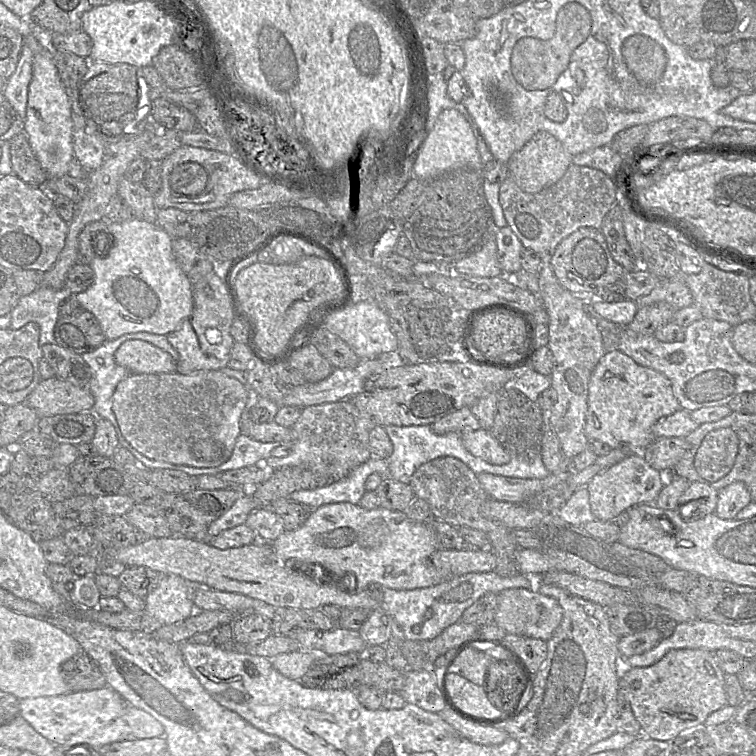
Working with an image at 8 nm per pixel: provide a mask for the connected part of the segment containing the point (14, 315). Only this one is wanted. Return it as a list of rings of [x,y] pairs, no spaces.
[[[40,286],[30,295],[22,296],[12,309],[9,329],[17,330],[33,322],[40,329],[40,347],[55,344],[54,328],[60,317],[60,306],[71,295],[65,287]]]

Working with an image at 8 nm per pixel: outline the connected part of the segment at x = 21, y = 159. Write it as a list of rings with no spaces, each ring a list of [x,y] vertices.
[[[24,131],[10,141],[10,159],[14,175],[28,185],[44,188],[47,174],[36,159]]]

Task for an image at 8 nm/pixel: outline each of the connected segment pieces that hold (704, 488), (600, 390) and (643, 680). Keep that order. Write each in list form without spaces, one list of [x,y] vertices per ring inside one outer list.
[[[691,482],[678,500],[679,513],[685,521],[715,513],[719,490],[700,482]]]
[[[607,351],[596,365],[589,380],[585,434],[590,441],[605,442],[612,449],[641,453],[656,439],[652,431],[654,424],[660,418],[669,416],[679,409],[681,406],[668,376],[657,369],[637,363],[621,351]]]
[[[677,649],[652,666],[624,668],[620,688],[641,725],[642,736],[673,742],[692,729],[704,729],[708,716],[728,705],[725,675],[714,652]]]

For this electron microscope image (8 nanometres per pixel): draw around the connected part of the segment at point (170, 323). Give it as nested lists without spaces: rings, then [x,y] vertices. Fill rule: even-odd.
[[[135,217],[121,223],[108,222],[108,231],[98,231],[98,232],[104,232],[104,233],[95,236],[92,240],[94,258],[89,264],[94,271],[94,281],[88,287],[87,290],[85,290],[84,292],[80,292],[74,296],[85,310],[91,312],[97,318],[106,340],[114,340],[122,335],[129,334],[129,333],[137,333],[137,332],[150,332],[154,334],[167,335],[170,332],[176,330],[181,325],[181,323],[192,314],[194,308],[194,302],[192,297],[192,282],[184,273],[184,271],[181,269],[181,267],[179,266],[173,255],[173,251],[172,251],[173,238],[157,223],[150,223]],[[111,244],[113,244],[113,248],[107,257],[97,256],[97,255],[104,254],[105,251],[109,249]]]

